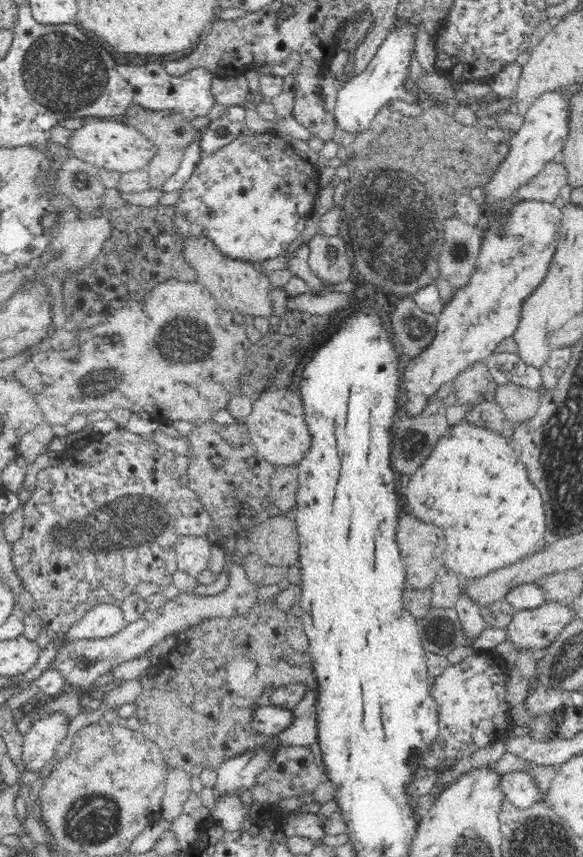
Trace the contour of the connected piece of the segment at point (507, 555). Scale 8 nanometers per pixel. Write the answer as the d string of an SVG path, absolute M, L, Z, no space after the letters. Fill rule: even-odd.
M463 420L450 426L428 460L410 476L404 494L414 516L444 528L448 544L444 548L444 564L468 578L486 576L492 570L512 564L546 544L546 514L540 492L530 484L524 464L516 462L516 454L508 440L501 432L492 431L482 424Z

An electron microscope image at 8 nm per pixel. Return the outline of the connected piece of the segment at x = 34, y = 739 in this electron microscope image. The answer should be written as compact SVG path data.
M62 710L40 714L24 734L23 762L27 770L42 771L66 740L70 717Z

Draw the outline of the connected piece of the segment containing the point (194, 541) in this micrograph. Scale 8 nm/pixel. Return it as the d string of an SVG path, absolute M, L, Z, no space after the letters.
M180 535L174 545L178 569L193 576L202 573L210 564L210 547L206 538Z

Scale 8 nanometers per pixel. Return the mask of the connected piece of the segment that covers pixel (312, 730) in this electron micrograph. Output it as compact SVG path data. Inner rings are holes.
M315 682L308 685L306 696L293 708L295 720L278 739L287 745L309 747L317 743Z

